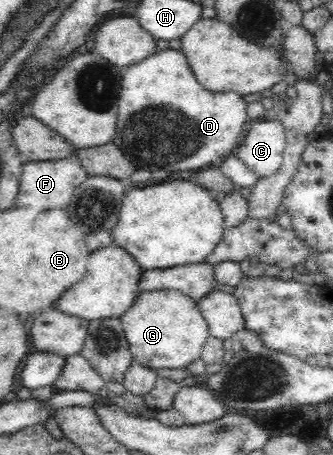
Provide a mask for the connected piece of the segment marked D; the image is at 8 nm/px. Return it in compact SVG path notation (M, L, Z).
M165 49L153 53L143 61L121 69L121 89L118 100L117 137L115 146L123 156L137 169L147 165L151 169L167 169L167 171L187 171L199 169L222 157L231 156L245 137L246 128L250 125L247 119L247 103L240 94L213 93L203 88L191 71L185 54L179 49Z

